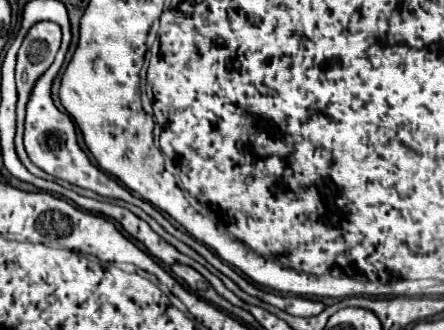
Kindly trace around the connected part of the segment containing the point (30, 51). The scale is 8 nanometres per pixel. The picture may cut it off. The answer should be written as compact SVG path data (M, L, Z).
M52 21L36 23L22 41L16 59L16 85L18 85L18 103L20 109L26 109L28 93L36 83L36 77L52 65L56 51L60 47L60 25Z

